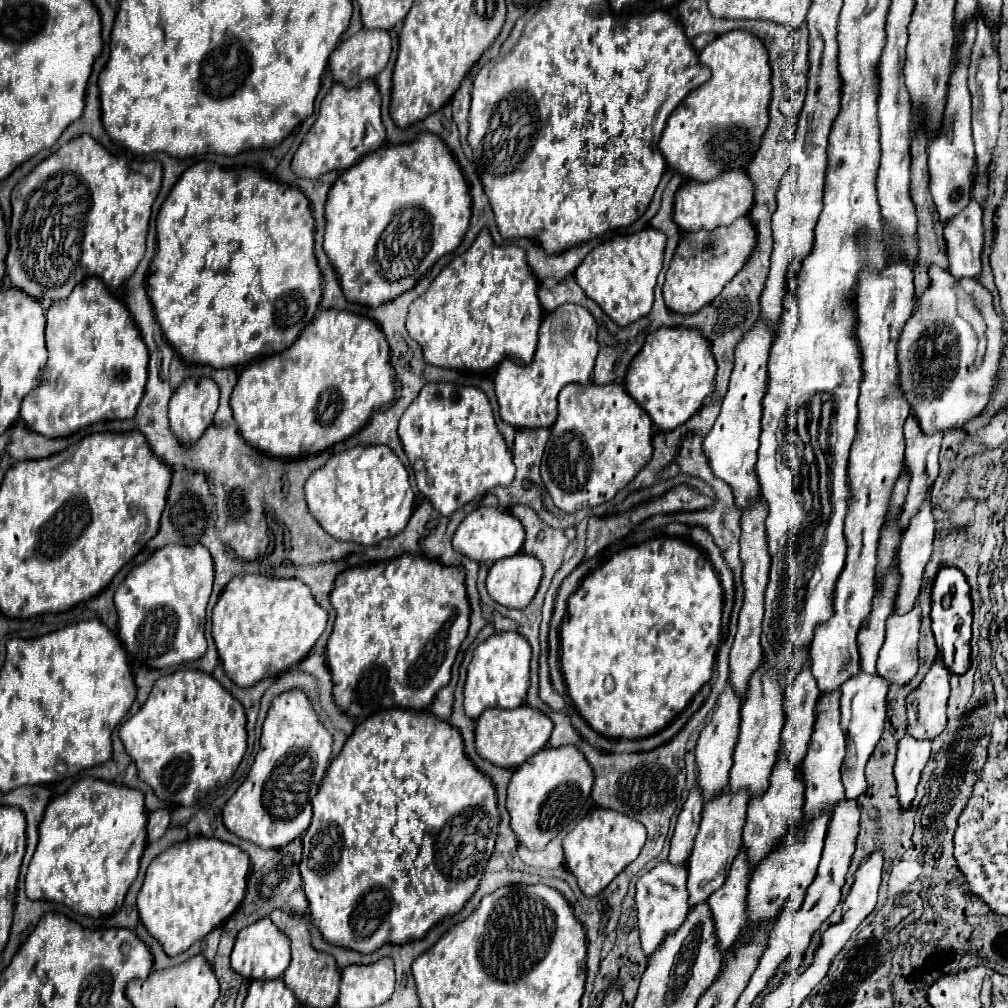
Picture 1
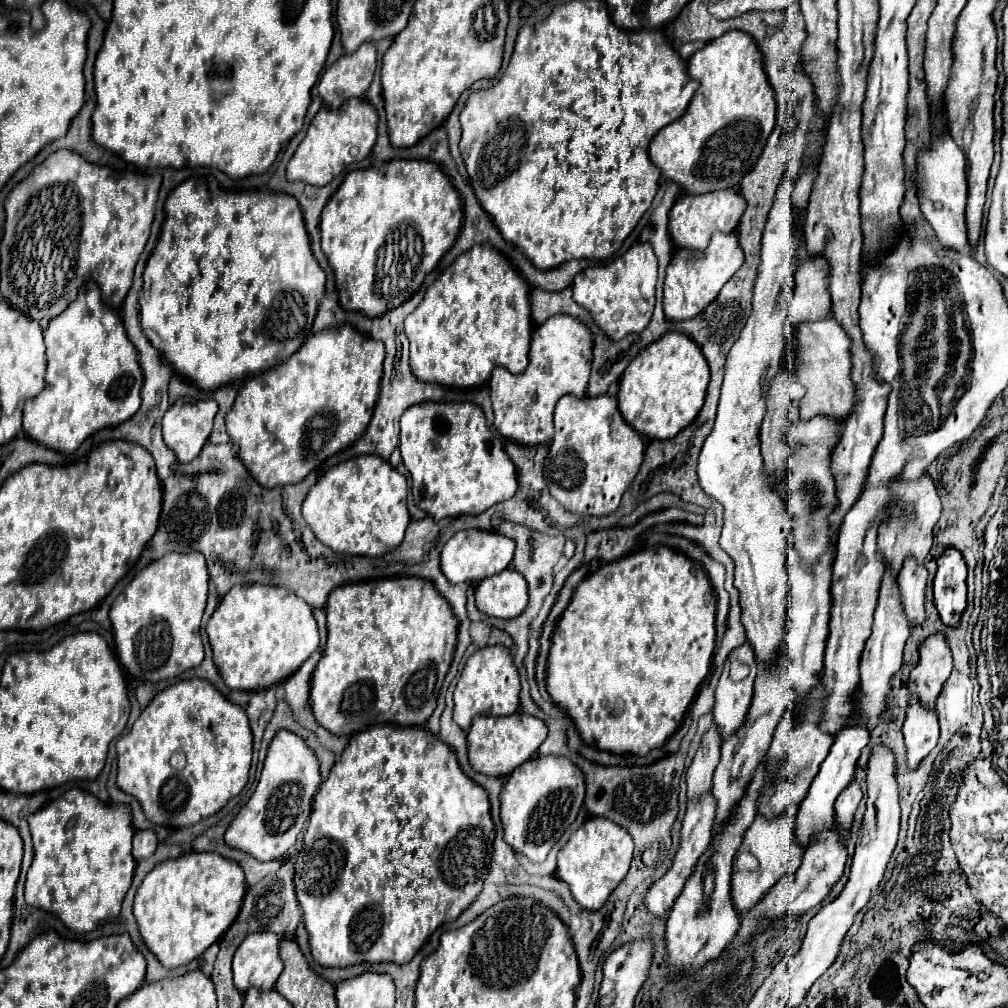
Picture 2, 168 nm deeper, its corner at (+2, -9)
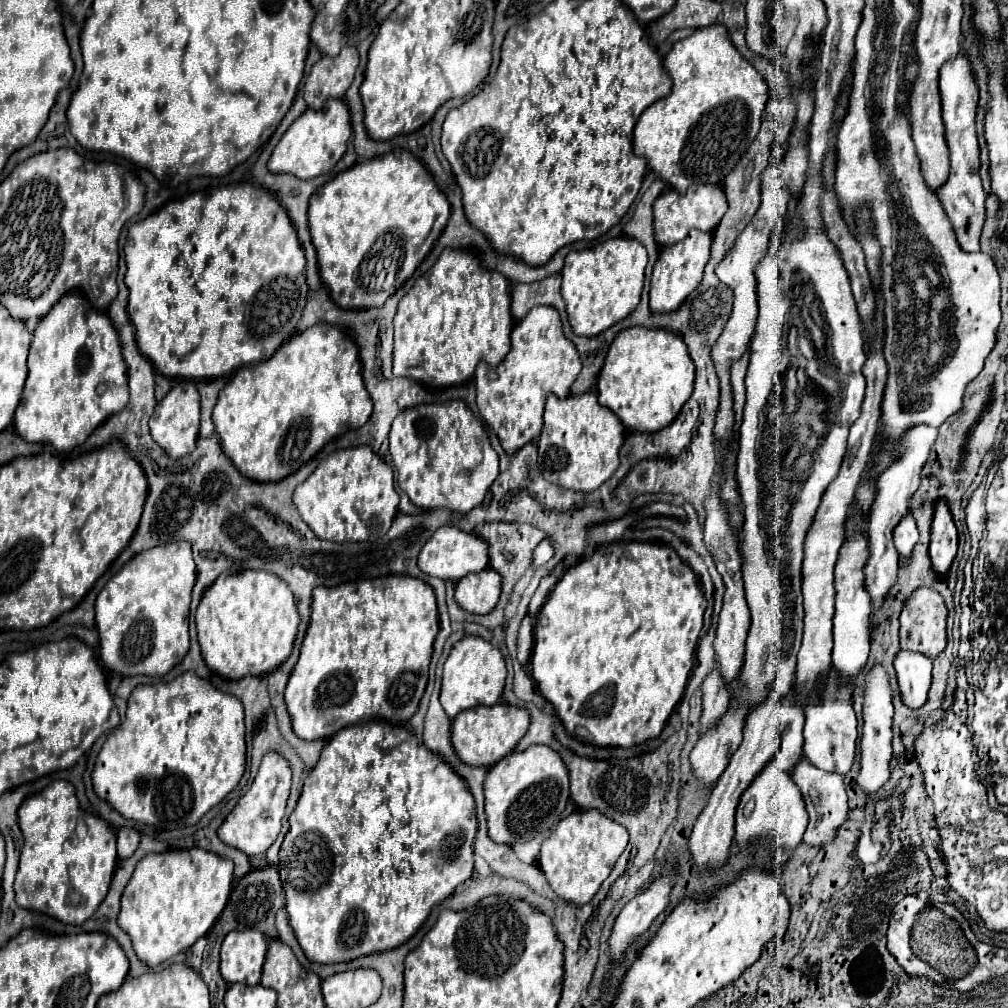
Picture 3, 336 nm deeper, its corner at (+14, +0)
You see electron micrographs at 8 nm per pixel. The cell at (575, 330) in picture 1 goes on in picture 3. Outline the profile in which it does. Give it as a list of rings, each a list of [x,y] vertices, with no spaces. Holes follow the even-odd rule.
[[[542,305],[542,307],[534,307],[534,311],[530,311],[522,321],[516,323],[516,327],[512,331],[512,349],[510,349],[508,357],[494,369],[496,379],[490,379],[488,371],[490,371],[490,365],[481,362],[474,373],[474,383],[476,383],[476,393],[478,393],[478,397],[476,397],[478,411],[480,411],[480,417],[484,419],[484,423],[498,435],[504,451],[514,453],[520,447],[524,447],[526,443],[532,443],[538,439],[538,435],[542,431],[542,413],[544,413],[546,395],[556,393],[562,399],[568,397],[570,385],[574,383],[574,379],[580,373],[580,357],[578,357],[574,343],[568,341],[562,331],[560,313],[554,307]]]

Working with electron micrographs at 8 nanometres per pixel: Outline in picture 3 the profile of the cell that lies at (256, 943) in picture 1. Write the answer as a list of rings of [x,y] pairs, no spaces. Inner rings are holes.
[[[230,931],[220,949],[220,973],[226,983],[258,985],[268,939],[260,931]]]

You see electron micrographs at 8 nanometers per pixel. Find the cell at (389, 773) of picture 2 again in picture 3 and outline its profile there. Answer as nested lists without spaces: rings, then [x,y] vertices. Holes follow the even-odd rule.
[[[382,719],[364,721],[338,731],[322,749],[318,763],[314,765],[312,773],[304,781],[304,789],[298,799],[298,805],[290,815],[290,831],[284,837],[280,849],[280,861],[278,861],[278,873],[286,895],[286,911],[304,955],[316,963],[340,963],[340,961],[352,961],[362,955],[388,951],[406,943],[426,921],[430,909],[442,903],[444,899],[448,899],[450,895],[454,895],[456,887],[472,877],[474,873],[472,847],[474,847],[476,831],[478,831],[478,819],[476,819],[474,797],[470,795],[470,789],[466,787],[464,779],[448,763],[444,763],[434,751],[430,751],[412,731]]]

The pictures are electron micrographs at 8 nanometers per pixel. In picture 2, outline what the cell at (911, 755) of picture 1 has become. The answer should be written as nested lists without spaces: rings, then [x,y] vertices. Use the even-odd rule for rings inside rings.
[[[910,694],[910,704],[906,710],[906,720],[902,726],[906,748],[908,748],[908,766],[916,768],[920,760],[936,746],[940,726],[936,710],[928,710],[920,704],[918,696]]]

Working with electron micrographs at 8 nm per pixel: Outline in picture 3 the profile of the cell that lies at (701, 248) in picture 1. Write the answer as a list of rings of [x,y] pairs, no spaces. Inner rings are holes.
[[[692,229],[684,241],[664,247],[660,251],[650,283],[650,309],[654,313],[676,311],[684,303],[684,299],[700,285],[704,267],[710,261],[710,249],[712,249],[712,233],[702,233]]]

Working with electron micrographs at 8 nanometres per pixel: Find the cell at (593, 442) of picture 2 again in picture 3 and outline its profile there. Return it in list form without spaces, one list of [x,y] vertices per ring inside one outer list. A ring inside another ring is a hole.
[[[550,393],[544,409],[544,429],[538,437],[540,475],[562,489],[578,493],[596,491],[620,465],[624,433],[626,429],[622,421],[608,407],[598,403],[596,393],[568,395],[566,399]]]

